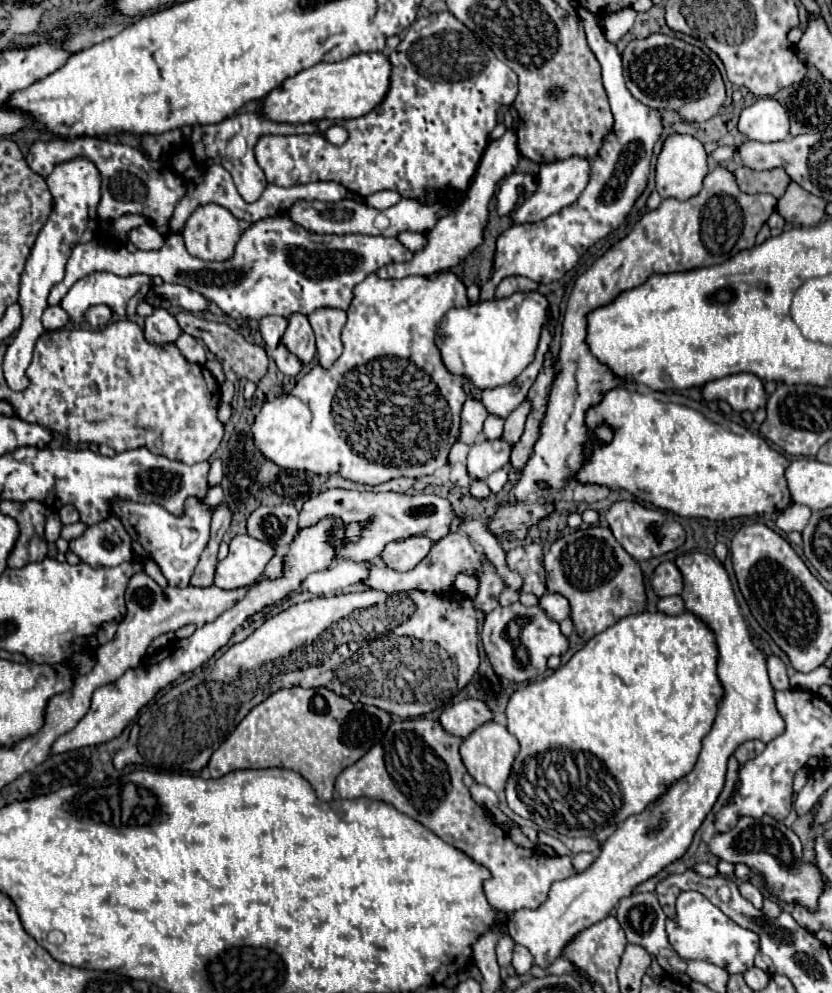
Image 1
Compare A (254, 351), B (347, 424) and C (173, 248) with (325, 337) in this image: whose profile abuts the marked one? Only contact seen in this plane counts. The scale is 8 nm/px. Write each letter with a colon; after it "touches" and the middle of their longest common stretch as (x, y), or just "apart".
A: apart
B: touches (342, 344)
C: touches (327, 307)

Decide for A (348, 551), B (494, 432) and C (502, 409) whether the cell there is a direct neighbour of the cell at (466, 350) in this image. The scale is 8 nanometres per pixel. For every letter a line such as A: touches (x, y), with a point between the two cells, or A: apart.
A: apart
B: apart
C: touches (525, 367)

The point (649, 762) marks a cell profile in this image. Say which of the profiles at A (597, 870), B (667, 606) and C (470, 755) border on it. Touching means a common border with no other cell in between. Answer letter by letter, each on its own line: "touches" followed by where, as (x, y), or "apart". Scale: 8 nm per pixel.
A: touches (713, 721)
B: touches (670, 615)
C: touches (514, 758)

